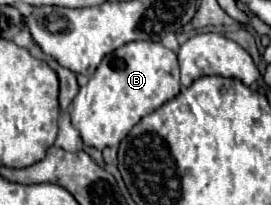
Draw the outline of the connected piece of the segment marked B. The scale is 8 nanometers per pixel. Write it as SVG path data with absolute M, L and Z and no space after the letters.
M131 41L113 53L105 55L93 77L87 85L83 85L77 93L77 97L71 103L71 123L75 129L79 129L81 139L85 145L95 147L103 151L105 147L119 147L119 143L127 137L127 133L149 113L153 113L163 103L171 101L181 89L179 83L179 67L177 67L177 55L167 49L163 43L157 41Z

